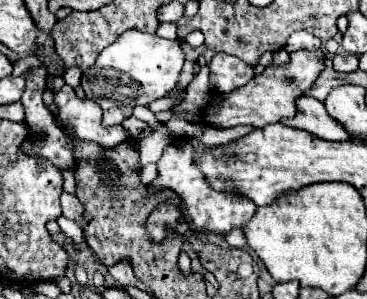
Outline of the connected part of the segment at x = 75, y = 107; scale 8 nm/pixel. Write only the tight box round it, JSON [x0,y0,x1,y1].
[55,85,129,147]

